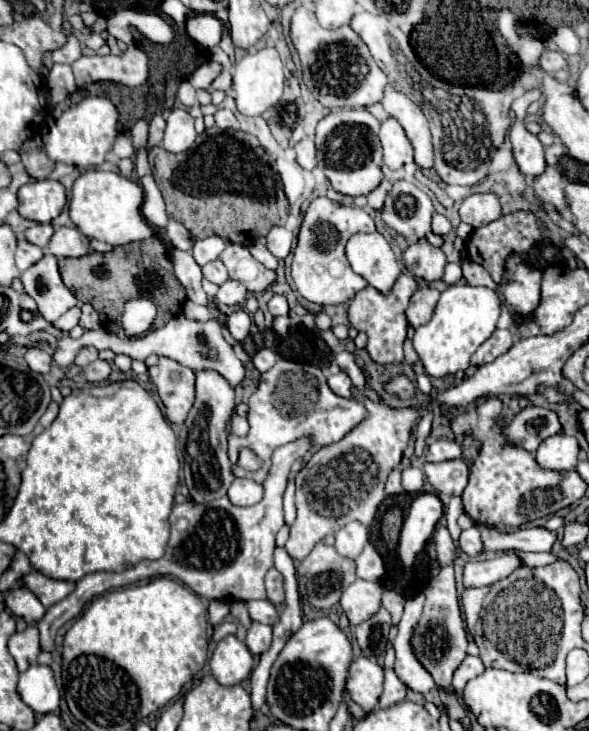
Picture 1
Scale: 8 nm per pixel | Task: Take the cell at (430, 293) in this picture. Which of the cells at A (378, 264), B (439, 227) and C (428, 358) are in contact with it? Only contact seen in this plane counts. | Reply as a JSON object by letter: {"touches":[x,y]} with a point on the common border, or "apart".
{"A":"apart","B":"apart","C":{"touches":[433,313]}}

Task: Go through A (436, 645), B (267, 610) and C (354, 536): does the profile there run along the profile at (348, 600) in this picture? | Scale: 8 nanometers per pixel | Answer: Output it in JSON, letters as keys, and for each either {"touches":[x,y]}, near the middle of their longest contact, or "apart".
{"A":"apart","B":"apart","C":"apart"}

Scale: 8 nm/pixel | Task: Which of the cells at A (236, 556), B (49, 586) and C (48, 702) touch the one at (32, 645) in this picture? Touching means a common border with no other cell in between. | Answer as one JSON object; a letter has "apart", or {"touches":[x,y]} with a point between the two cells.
{"A":{"touches":[38,637]},"B":"apart","C":{"touches":[27,667]}}

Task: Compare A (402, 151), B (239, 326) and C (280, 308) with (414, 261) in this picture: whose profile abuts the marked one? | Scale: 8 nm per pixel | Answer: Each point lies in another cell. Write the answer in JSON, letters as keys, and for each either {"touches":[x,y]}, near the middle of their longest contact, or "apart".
{"A":"apart","B":"apart","C":"apart"}

